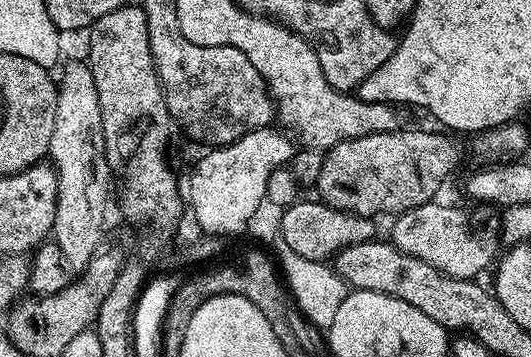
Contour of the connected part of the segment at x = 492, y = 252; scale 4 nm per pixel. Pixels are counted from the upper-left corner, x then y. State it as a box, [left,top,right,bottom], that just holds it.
[391,201,498,280]

